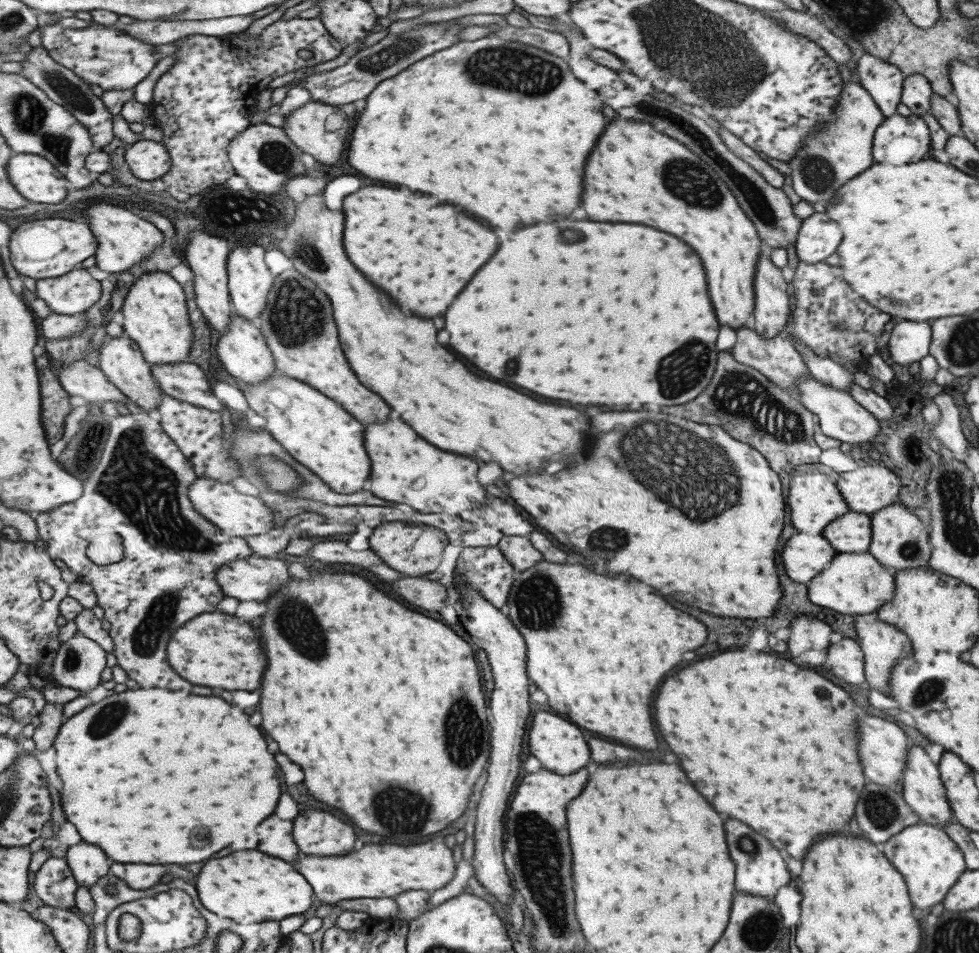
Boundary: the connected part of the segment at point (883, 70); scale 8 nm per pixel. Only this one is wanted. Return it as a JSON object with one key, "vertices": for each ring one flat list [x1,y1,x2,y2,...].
{"vertices":[[865,53,855,63,859,84,885,117,896,112,904,76,892,64]]}

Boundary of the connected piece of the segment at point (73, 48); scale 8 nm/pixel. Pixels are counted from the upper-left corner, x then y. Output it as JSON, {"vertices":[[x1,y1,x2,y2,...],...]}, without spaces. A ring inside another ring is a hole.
{"vertices":[[59,23,39,27,41,44,50,51,52,57,63,66,77,73,89,84,97,84,104,90,129,90,147,80,161,56,153,53,150,42,143,42,134,36,119,30,118,27,99,25,89,28,68,29]]}

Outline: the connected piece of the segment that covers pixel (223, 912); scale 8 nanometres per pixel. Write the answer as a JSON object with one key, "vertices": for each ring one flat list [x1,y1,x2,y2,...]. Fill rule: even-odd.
{"vertices":[[241,850,225,858,211,858,197,882,197,890,201,892,201,900,205,908,211,912,217,912,221,918,221,928,225,932,235,932,243,936,245,924,239,924,231,918,245,918,249,914,257,916,257,922,267,922,267,920,283,920,293,914,307,912,314,903,316,894,309,885,307,878,301,876,293,864,267,856,259,850]]}

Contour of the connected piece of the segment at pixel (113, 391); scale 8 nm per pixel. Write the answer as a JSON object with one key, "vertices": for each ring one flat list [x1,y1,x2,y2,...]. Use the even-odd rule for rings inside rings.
{"vertices":[[80,361,69,367,64,366,59,373,60,382,69,395,82,397,87,402,123,402,129,406,129,398,111,382,111,379,93,364]]}

